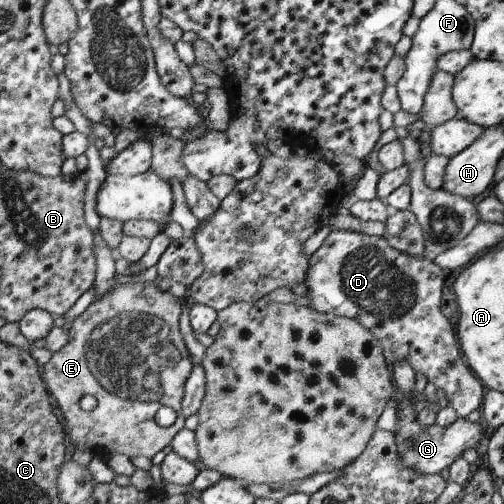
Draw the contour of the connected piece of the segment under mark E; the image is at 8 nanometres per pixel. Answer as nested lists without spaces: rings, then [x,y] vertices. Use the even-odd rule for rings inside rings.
[[[158,276],[152,282],[138,281],[135,283],[122,283],[118,284],[111,291],[103,294],[100,298],[95,299],[78,317],[73,320],[72,327],[69,331],[69,341],[64,348],[52,355],[51,360],[45,364],[44,374],[42,375],[43,381],[48,386],[50,394],[54,394],[64,423],[62,424],[66,430],[72,431],[73,439],[77,442],[76,448],[91,448],[95,455],[99,455],[105,462],[112,456],[112,454],[126,454],[132,456],[146,456],[152,457],[160,450],[164,450],[168,444],[171,444],[172,439],[184,428],[185,416],[181,415],[182,412],[182,396],[186,394],[187,380],[191,376],[192,360],[190,360],[190,353],[184,340],[182,340],[182,333],[179,327],[179,318],[182,312],[182,304],[176,296],[172,295],[170,291],[160,290],[158,283],[162,278]],[[162,406],[170,406],[174,412],[179,416],[176,421],[169,427],[162,427],[154,421],[154,414]]]

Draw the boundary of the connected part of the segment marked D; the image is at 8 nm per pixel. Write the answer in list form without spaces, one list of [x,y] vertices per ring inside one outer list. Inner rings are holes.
[[[331,231],[309,260],[303,283],[312,310],[360,320],[379,340],[387,364],[410,363],[415,373],[424,374],[446,394],[458,418],[480,410],[484,386],[466,366],[450,321],[440,309],[447,271],[426,255],[415,257],[392,248],[384,237],[350,231]]]

